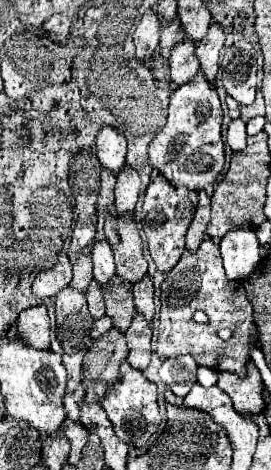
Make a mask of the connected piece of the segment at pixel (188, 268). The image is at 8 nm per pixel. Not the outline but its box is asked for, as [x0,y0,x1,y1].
[157,238,253,378]

